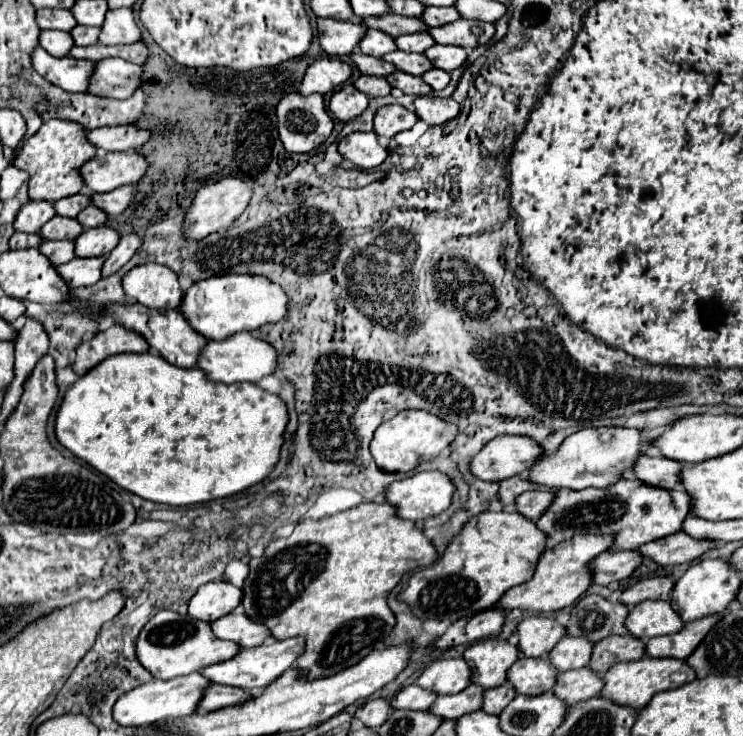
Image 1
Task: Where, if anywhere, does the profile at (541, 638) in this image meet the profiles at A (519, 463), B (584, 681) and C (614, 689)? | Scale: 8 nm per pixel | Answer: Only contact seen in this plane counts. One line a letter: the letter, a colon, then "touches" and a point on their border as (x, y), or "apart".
A: apart
B: apart
C: apart

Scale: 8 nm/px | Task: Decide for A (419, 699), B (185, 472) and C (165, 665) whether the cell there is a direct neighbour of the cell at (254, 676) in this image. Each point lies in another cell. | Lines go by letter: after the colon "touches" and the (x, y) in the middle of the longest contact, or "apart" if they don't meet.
A: apart
B: apart
C: touches (219, 662)

